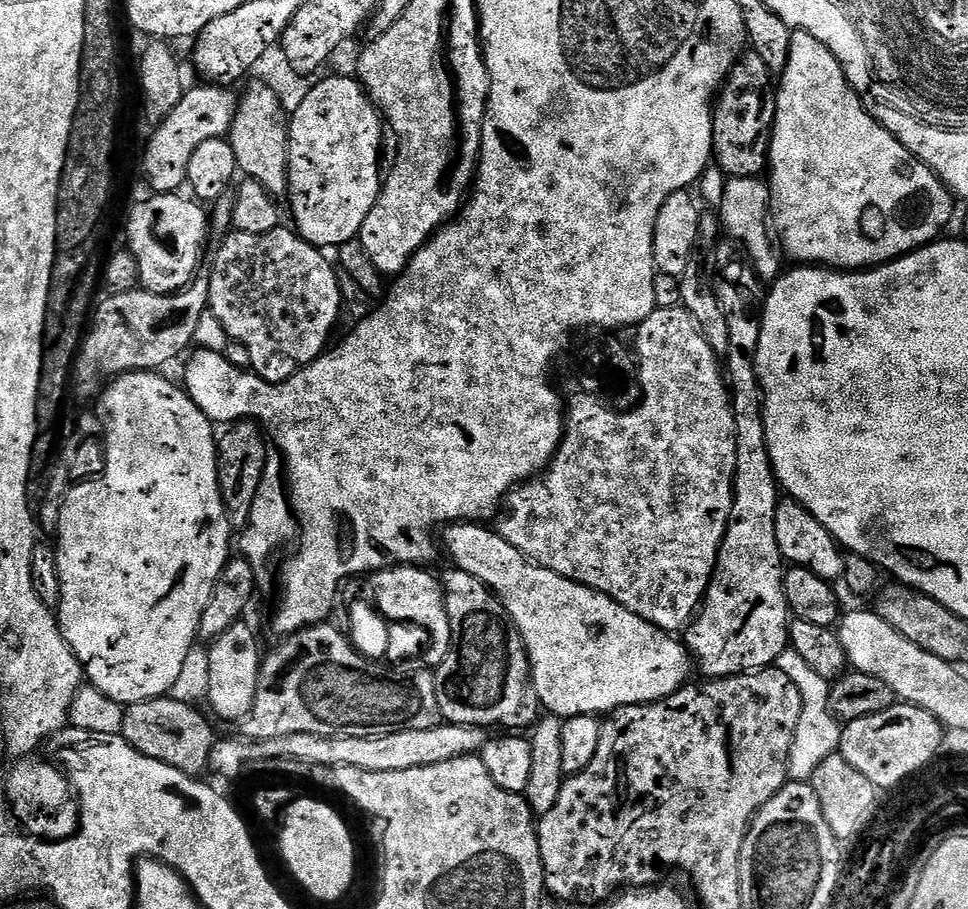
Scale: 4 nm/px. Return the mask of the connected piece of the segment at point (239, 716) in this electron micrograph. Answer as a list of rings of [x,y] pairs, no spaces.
[[[237,622],[226,630],[218,639],[211,641],[208,652],[208,704],[212,707],[211,715],[218,716],[222,720],[243,721],[250,714],[254,706],[254,698],[260,689],[260,666],[262,663],[262,651],[256,641],[256,632],[248,625],[248,622]]]

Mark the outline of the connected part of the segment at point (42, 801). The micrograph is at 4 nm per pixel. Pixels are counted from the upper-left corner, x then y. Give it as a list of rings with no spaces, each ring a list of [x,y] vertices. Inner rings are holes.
[[[24,760],[13,770],[12,776],[7,777],[11,815],[15,819],[17,816],[24,823],[23,831],[33,838],[70,836],[77,831],[80,823],[78,801],[68,783],[67,775],[57,768],[44,760]]]

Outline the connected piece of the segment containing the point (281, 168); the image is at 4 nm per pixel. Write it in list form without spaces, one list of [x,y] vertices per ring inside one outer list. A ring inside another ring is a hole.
[[[252,84],[239,97],[234,122],[227,141],[232,145],[236,167],[247,179],[256,180],[271,195],[283,197],[288,191],[288,125],[289,113],[272,88]]]

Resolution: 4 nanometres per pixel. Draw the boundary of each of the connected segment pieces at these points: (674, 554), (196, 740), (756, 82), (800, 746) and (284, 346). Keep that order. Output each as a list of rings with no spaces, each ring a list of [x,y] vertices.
[[[683,306],[656,307],[650,314],[650,318],[642,321],[635,332],[634,356],[638,361],[638,388],[644,391],[644,405],[636,416],[636,428],[644,440],[628,440],[627,414],[615,412],[612,409],[615,407],[605,406],[597,397],[581,394],[574,397],[572,401],[569,399],[566,404],[564,437],[556,455],[539,476],[519,484],[504,497],[502,501],[504,509],[499,513],[500,521],[494,524],[494,528],[502,538],[506,538],[506,542],[513,544],[523,556],[528,557],[531,563],[541,564],[546,570],[554,570],[554,574],[562,574],[562,578],[570,578],[582,586],[604,592],[622,606],[626,606],[626,610],[638,614],[638,618],[650,622],[654,627],[661,628],[669,634],[680,634],[696,619],[700,605],[704,602],[708,583],[712,581],[712,572],[716,569],[720,543],[728,529],[728,519],[732,509],[732,483],[736,473],[734,410],[730,389],[726,383],[725,373],[722,371],[721,357],[716,355],[710,342],[706,342],[702,330],[696,325],[696,319]]]
[[[166,695],[156,700],[127,705],[119,735],[146,758],[154,758],[166,766],[174,766],[187,776],[203,777],[203,772],[209,771],[212,748],[216,745],[218,733],[212,729],[213,721],[207,715],[204,717],[194,705],[172,699],[171,695]]]
[[[751,50],[745,51],[733,64],[732,69],[728,71],[727,77],[718,93],[718,99],[714,104],[714,111],[712,113],[712,154],[714,157],[715,167],[721,168],[725,177],[731,178],[737,176],[738,178],[750,178],[751,176],[759,177],[760,171],[765,171],[768,168],[768,147],[772,145],[772,127],[776,121],[776,93],[774,91],[774,73],[767,68],[762,58],[756,52]]]
[[[786,650],[776,659],[775,667],[780,668],[782,674],[786,674],[786,678],[790,678],[790,682],[794,682],[794,686],[798,686],[798,694],[802,694],[802,714],[798,718],[798,730],[794,734],[794,742],[790,746],[788,774],[793,781],[808,782],[811,781],[814,770],[818,770],[818,766],[822,766],[822,762],[826,762],[826,758],[830,758],[839,753],[842,724],[841,721],[836,718],[835,714],[833,714],[829,704],[829,681],[824,680],[822,674],[816,673],[816,671],[807,664],[806,658],[802,658],[802,654]]]
[[[281,226],[266,234],[227,233],[208,272],[208,304],[222,324],[227,337],[246,346],[251,371],[271,384],[281,384],[304,366],[323,355],[330,334],[342,315],[342,294],[337,269],[328,262],[321,249],[307,243],[293,230]]]

